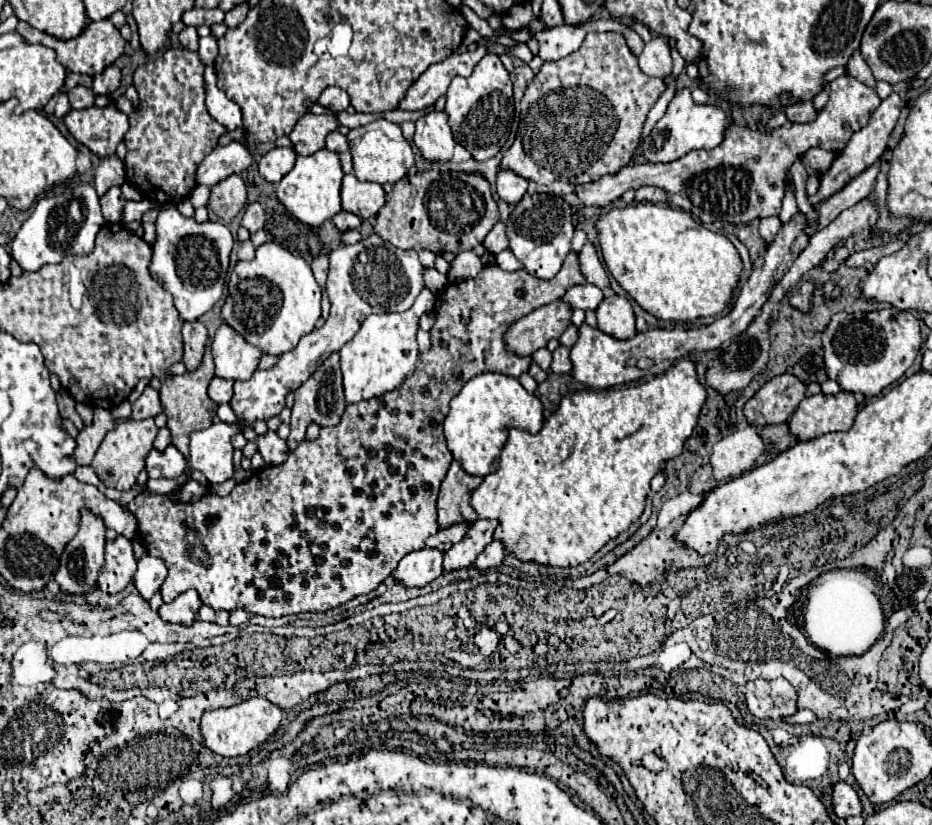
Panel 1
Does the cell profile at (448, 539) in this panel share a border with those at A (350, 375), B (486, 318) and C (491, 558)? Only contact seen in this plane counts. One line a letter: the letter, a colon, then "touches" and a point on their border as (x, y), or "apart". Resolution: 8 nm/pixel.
A: apart
B: touches (430, 536)
C: apart

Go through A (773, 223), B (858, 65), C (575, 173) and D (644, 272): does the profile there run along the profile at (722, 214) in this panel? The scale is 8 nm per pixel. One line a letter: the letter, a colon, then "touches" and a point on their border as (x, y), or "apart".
A: touches (768, 216)
B: touches (860, 81)
C: touches (604, 175)
D: touches (681, 208)

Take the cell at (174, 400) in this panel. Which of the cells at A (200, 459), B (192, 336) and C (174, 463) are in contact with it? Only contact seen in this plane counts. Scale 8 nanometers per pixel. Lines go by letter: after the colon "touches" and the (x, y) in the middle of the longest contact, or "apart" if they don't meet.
A: touches (191, 434)
B: touches (202, 357)
C: touches (179, 450)

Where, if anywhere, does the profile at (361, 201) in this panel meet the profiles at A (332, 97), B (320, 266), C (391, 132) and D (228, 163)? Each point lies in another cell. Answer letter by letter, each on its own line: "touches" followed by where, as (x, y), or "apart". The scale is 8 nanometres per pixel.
A: apart
B: apart
C: touches (367, 180)
D: apart

